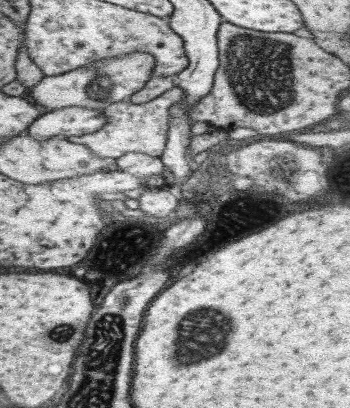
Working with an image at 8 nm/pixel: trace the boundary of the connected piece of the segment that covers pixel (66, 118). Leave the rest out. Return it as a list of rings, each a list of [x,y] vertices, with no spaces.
[[[65,107],[44,111],[37,119],[34,119],[25,129],[33,139],[49,139],[60,136],[63,138],[73,138],[96,132],[106,122],[105,110],[85,109],[84,107]]]

